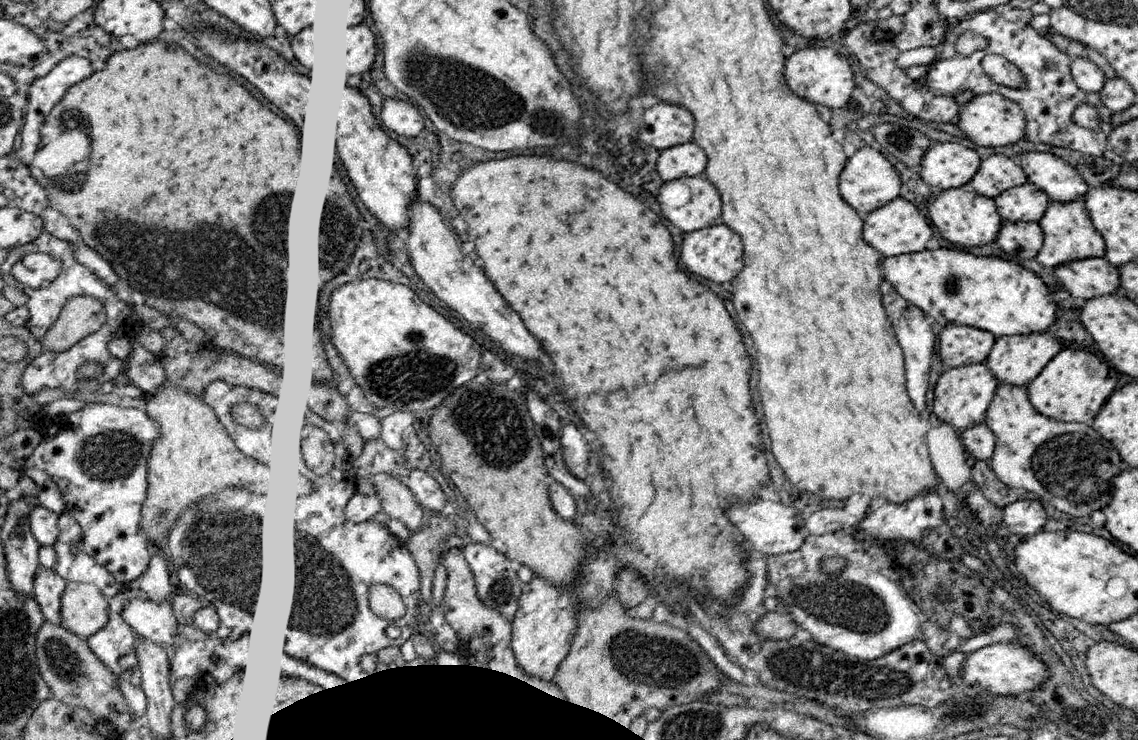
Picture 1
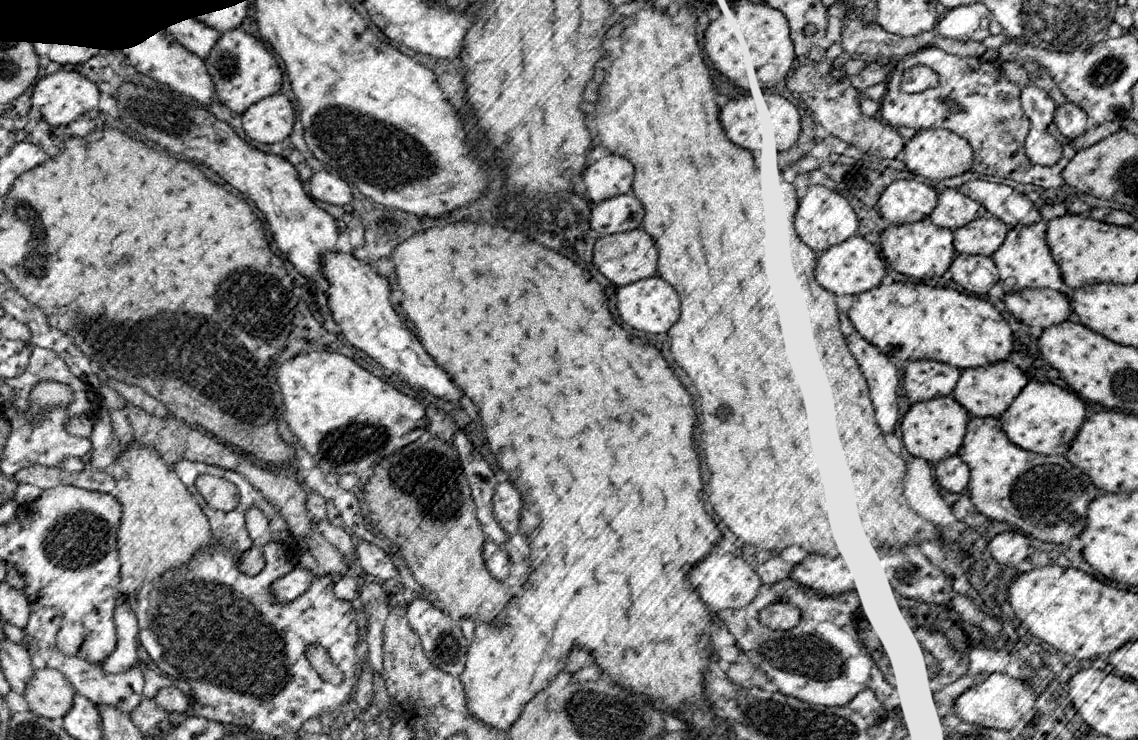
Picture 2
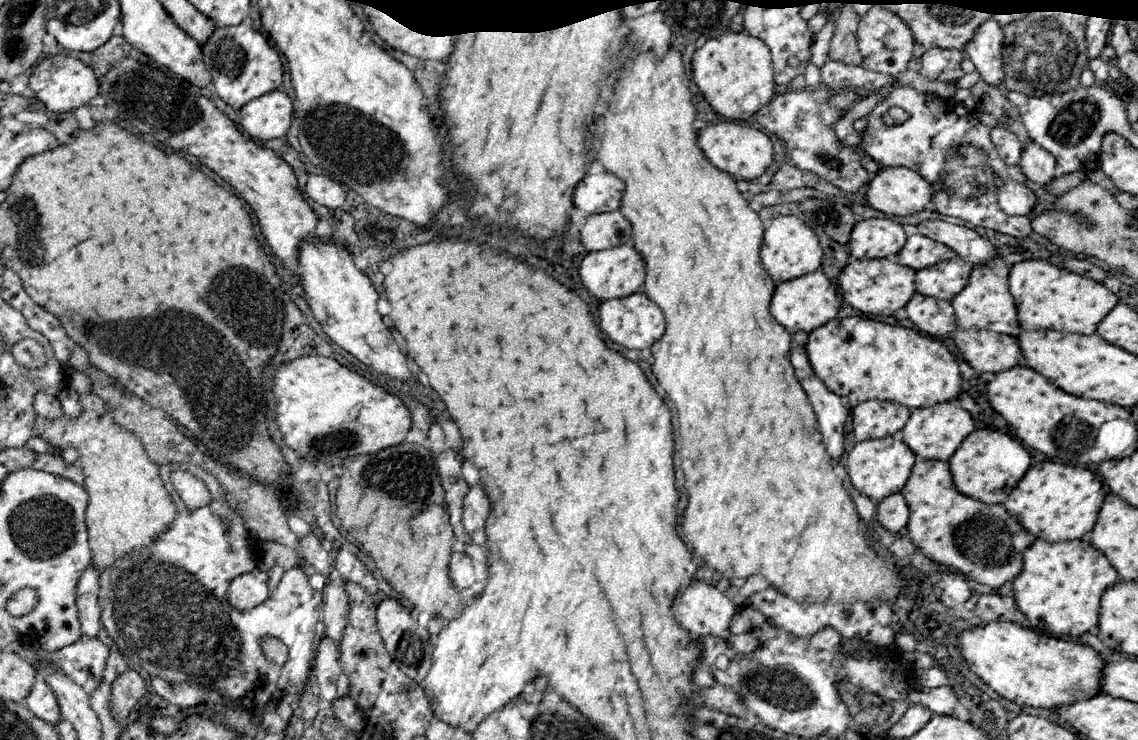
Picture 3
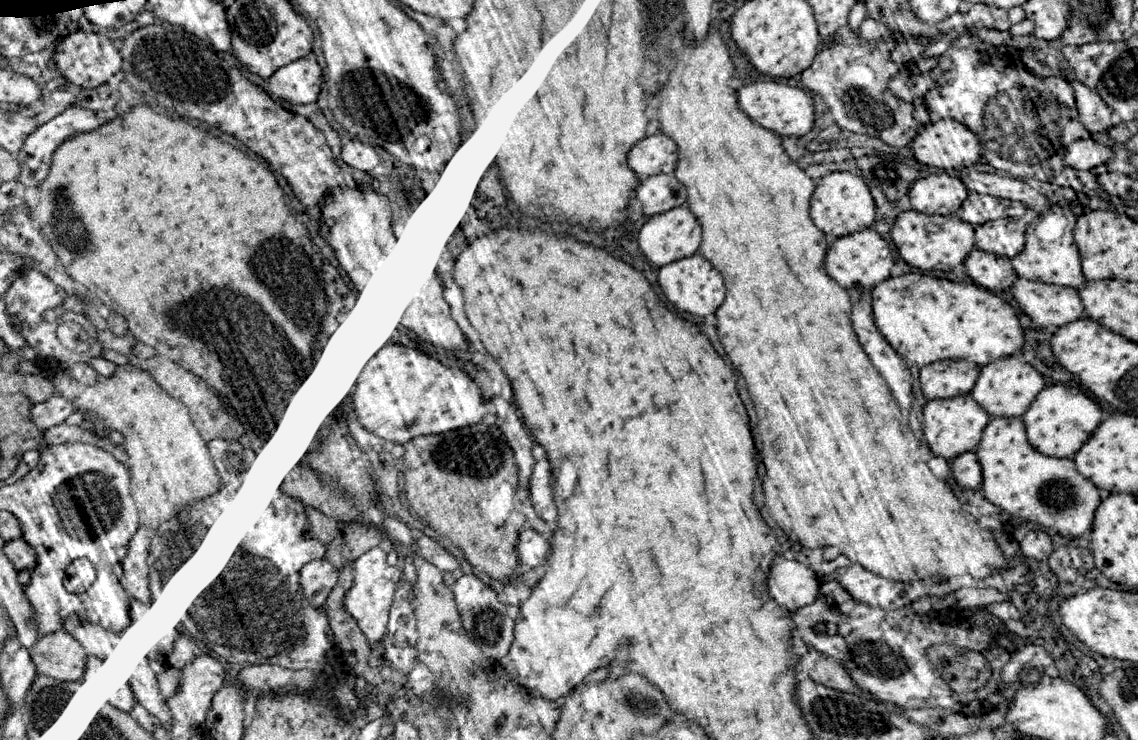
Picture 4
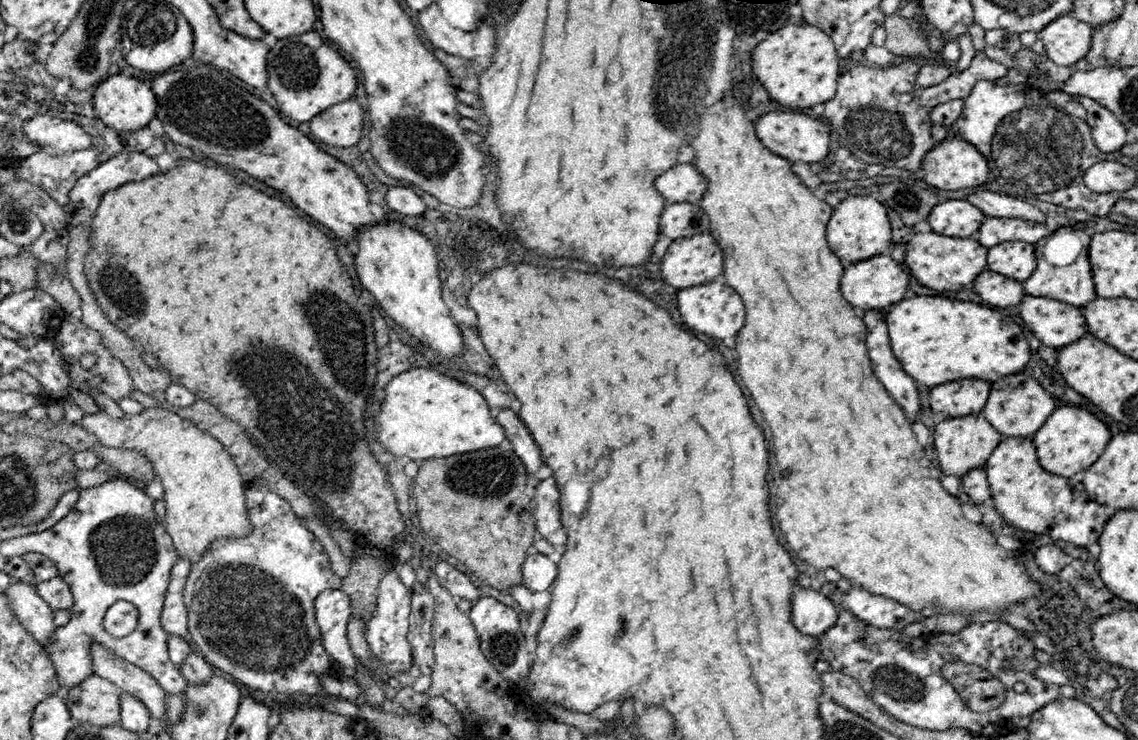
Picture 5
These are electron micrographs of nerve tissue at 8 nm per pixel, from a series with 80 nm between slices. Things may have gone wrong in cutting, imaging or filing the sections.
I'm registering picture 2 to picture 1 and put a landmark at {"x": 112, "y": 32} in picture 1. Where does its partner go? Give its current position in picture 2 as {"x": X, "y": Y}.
{"x": 53, "y": 116}

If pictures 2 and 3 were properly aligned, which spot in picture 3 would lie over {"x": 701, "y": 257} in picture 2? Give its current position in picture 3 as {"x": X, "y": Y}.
{"x": 687, "y": 280}

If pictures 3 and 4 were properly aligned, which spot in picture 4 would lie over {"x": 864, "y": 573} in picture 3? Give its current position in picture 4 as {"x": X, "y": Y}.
{"x": 944, "y": 537}

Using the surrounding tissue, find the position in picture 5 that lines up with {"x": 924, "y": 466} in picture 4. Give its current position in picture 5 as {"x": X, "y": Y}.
{"x": 935, "y": 487}

